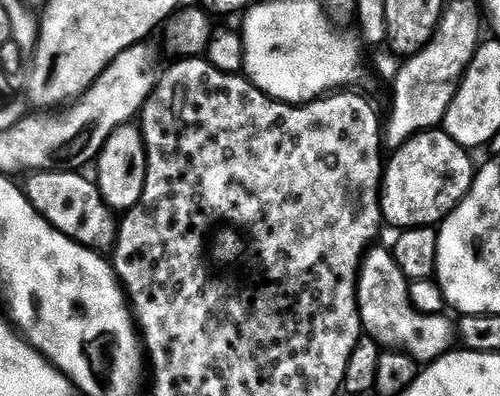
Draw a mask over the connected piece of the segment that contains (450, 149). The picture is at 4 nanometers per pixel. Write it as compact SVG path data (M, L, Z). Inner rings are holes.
M443 130L419 132L409 138L402 147L395 149L387 157L380 193L380 214L385 225L393 224L396 230L405 228L430 228L439 225L466 198L472 189L472 183L478 171L477 165L472 165L469 149L463 148L450 134Z

